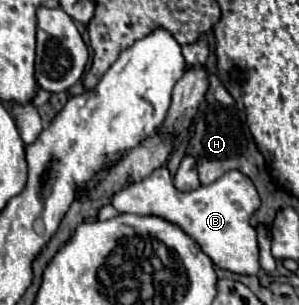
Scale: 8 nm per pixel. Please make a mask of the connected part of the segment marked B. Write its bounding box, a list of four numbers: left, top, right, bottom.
[111,169,261,275]

